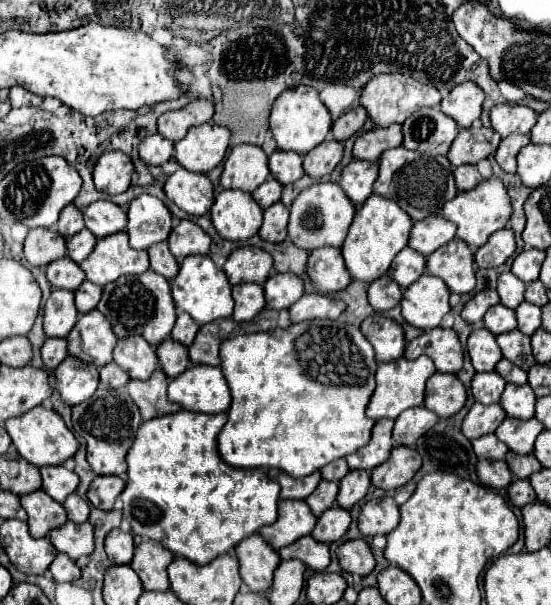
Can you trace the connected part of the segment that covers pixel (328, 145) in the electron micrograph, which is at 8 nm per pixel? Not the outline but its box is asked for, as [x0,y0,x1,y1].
[304,140,342,178]

